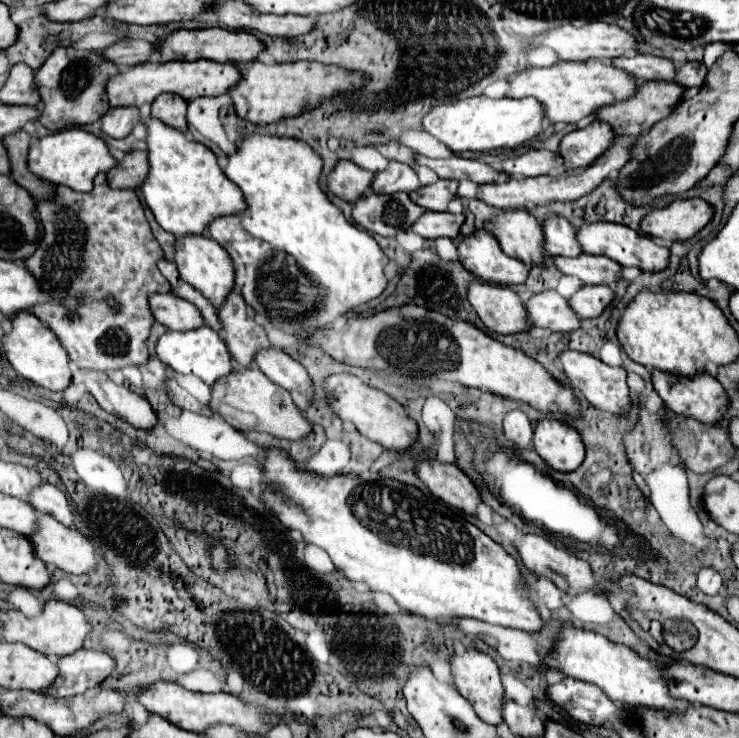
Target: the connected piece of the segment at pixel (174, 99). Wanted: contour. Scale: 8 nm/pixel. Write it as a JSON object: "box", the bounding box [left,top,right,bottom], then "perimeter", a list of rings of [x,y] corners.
{"box":[152,94,186,132],"perimeter":[[[160,94],[152,102],[152,116],[164,124],[186,132],[186,100],[174,94]]]}

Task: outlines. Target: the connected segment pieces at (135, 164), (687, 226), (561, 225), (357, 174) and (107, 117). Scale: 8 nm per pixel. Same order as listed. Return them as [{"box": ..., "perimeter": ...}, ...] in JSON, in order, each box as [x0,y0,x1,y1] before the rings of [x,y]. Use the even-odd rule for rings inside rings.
[{"box":[106,150,148,188],"perimeter":[[[132,150],[106,172],[110,188],[138,188],[148,174],[148,156],[146,150]]]},{"box":[640,198,712,240],"perimeter":[[[700,198],[674,200],[668,206],[652,208],[640,222],[640,228],[648,236],[662,240],[688,240],[702,230],[712,218],[712,206]]]},{"box":[542,214,580,256],"perimeter":[[[548,214],[542,220],[544,252],[550,256],[578,256],[580,244],[576,242],[576,230],[560,214]]]},{"box":[326,160,374,202],"perimeter":[[[338,160],[338,164],[332,168],[326,180],[326,186],[338,198],[346,202],[354,202],[370,188],[372,176],[374,176],[372,172],[356,166],[350,160]]]},{"box":[100,108,140,138],"perimeter":[[[110,108],[100,118],[100,128],[112,138],[126,138],[130,130],[140,122],[138,108]]]}]

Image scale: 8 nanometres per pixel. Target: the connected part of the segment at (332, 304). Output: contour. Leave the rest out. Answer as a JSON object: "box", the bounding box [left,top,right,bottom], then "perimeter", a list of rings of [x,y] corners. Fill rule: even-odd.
{"box":[206,134,386,336],"perimeter":[[[246,134],[240,142],[238,142],[238,148],[234,154],[228,156],[228,162],[226,162],[226,168],[224,168],[224,174],[244,192],[244,202],[246,202],[246,208],[238,214],[230,214],[230,216],[222,216],[222,218],[216,218],[208,224],[206,228],[206,234],[216,240],[220,246],[224,246],[232,258],[232,264],[234,264],[234,270],[236,270],[236,288],[240,290],[242,298],[246,300],[248,306],[252,306],[258,314],[264,314],[264,316],[270,316],[270,322],[288,332],[288,334],[298,334],[302,332],[306,336],[306,330],[318,330],[322,326],[328,326],[332,324],[336,318],[338,318],[338,312],[344,314],[346,310],[354,308],[354,306],[360,306],[376,296],[382,294],[382,290],[386,288],[386,276],[384,276],[384,266],[386,266],[386,254],[382,252],[382,248],[378,246],[378,242],[372,238],[372,234],[368,234],[366,230],[358,230],[354,224],[350,224],[342,212],[326,198],[326,194],[322,192],[320,184],[318,184],[318,176],[320,176],[320,170],[322,170],[322,160],[320,156],[316,156],[312,152],[312,148],[296,138],[282,138],[282,136],[268,136],[268,134]]]}

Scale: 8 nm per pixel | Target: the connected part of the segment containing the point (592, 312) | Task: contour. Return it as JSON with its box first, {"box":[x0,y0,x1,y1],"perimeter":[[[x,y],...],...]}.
{"box":[568,286,614,318],"perimeter":[[[582,286],[572,298],[568,298],[568,304],[580,318],[596,318],[612,298],[614,292],[608,286]]]}

